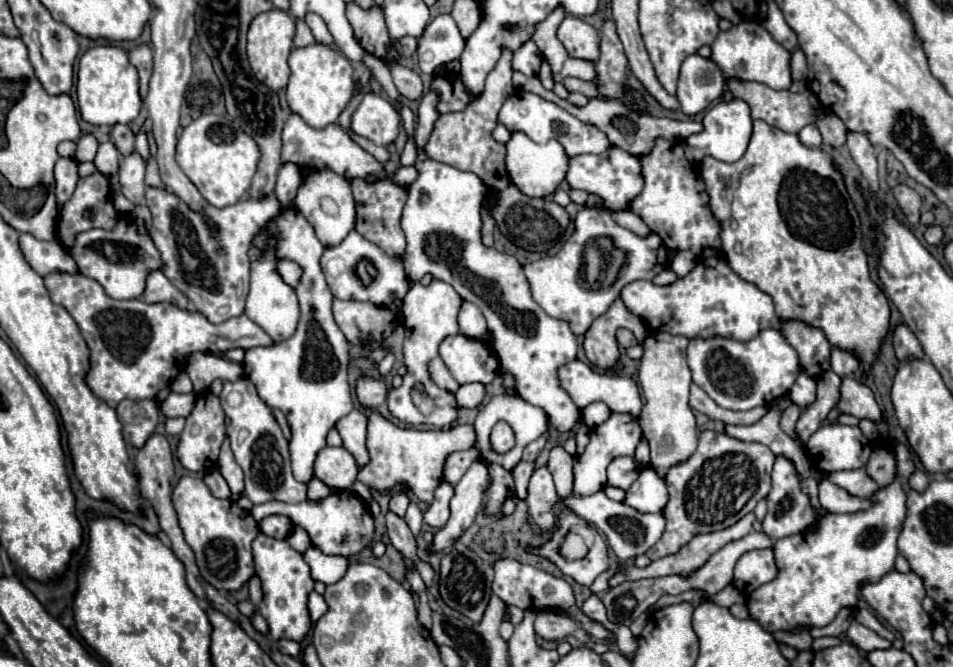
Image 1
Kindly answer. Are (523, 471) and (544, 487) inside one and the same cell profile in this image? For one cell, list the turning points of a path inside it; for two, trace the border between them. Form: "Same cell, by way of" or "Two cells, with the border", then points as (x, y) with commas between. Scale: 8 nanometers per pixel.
Two cells, with the border (526, 501), (526, 498), (528, 497), (527, 492), (529, 479), (532, 477), (532, 474), (534, 473), (535, 469)

